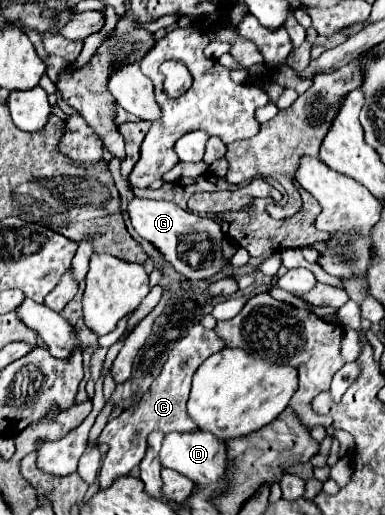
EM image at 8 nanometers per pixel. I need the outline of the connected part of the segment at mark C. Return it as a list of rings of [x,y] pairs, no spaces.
[[[194,325],[188,331],[188,335],[176,343],[168,361],[163,365],[162,373],[156,377],[150,391],[140,399],[140,403],[122,411],[114,421],[110,421],[104,427],[104,431],[100,435],[100,443],[108,443],[110,451],[106,453],[106,459],[104,459],[100,475],[98,475],[100,489],[110,487],[114,479],[128,475],[142,461],[142,457],[146,453],[148,433],[152,433],[152,431],[164,431],[164,433],[196,431],[196,423],[186,413],[190,381],[192,381],[192,375],[196,373],[196,369],[200,367],[200,363],[204,363],[210,355],[214,355],[216,351],[224,349],[224,347],[226,347],[224,339],[220,339],[214,331],[204,329],[202,325]]]

